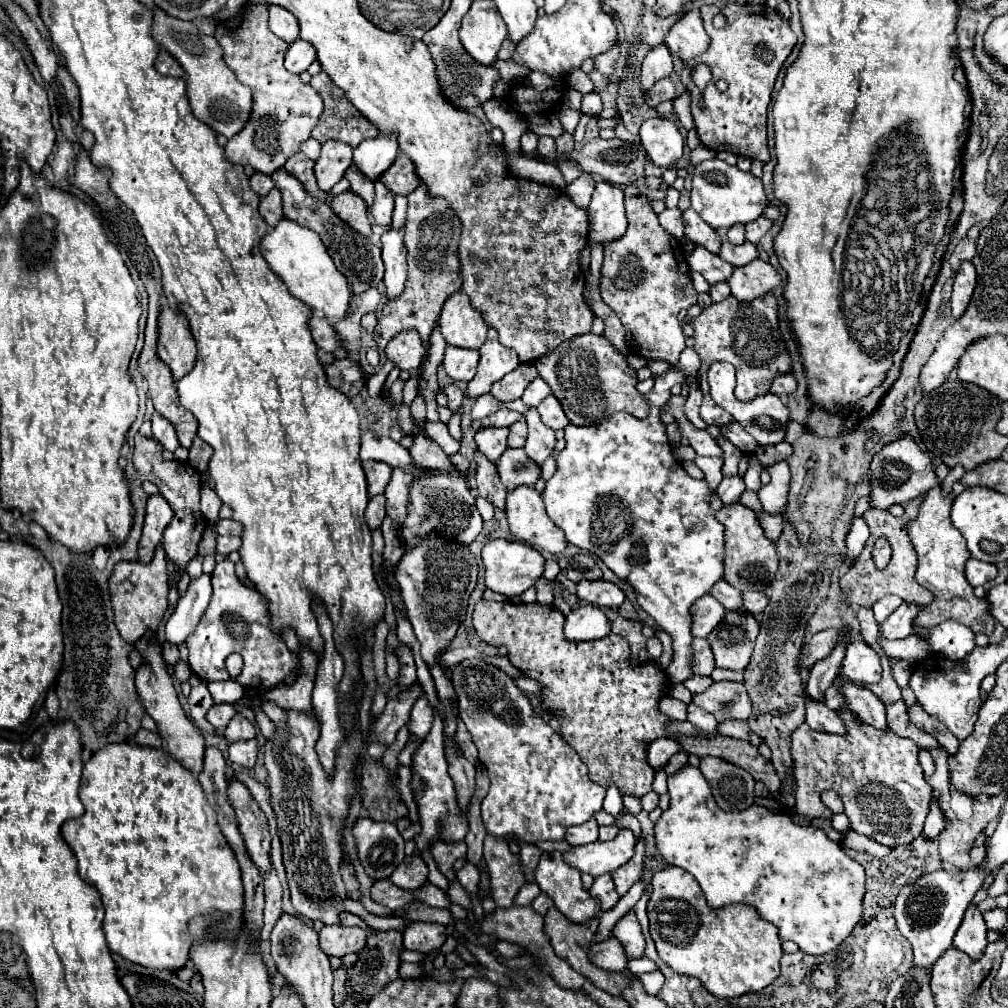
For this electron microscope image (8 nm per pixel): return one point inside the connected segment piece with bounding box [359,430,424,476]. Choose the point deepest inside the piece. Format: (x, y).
(372, 447)

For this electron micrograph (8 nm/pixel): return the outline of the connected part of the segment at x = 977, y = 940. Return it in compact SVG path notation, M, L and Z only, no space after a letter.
M972 904L966 910L966 916L954 936L954 948L964 952L966 956L970 956L970 960L980 960L988 946L986 932L988 932L988 928L984 924L984 918L982 918L980 910Z

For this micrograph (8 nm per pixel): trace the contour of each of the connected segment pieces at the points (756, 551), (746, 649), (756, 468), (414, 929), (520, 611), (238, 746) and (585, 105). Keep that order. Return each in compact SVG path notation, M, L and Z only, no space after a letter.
M726 504L722 506L716 514L716 520L722 522L726 526L724 530L724 540L726 540L726 554L724 554L724 578L728 584L732 584L734 588L738 588L740 592L746 590L756 590L756 592L764 592L778 570L778 556L776 556L776 544L770 542L764 536L764 530L756 518L756 514L740 504Z
M726 610L722 622L706 638L714 652L716 668L744 670L750 662L758 630L760 626L750 612Z
M752 460L752 464L748 466L748 472L744 474L744 482L746 482L746 488L750 488L750 490L760 490L760 472L762 472L762 466L756 462L756 460Z
M414 922L404 930L404 948L428 954L438 950L446 940L446 928L442 924Z
M480 600L480 602L476 604L474 612L472 612L472 626L474 626L476 634L478 634L486 644L494 644L494 646L500 646L500 644L502 644L502 646L506 646L506 648L508 648L508 660L510 660L520 672L524 672L524 676L528 676L528 678L536 680L538 684L542 684L542 694L540 694L542 708L544 708L548 714L560 718L560 728L562 728L560 734L562 734L562 738L578 752L578 756L582 758L582 762L588 766L588 772L590 772L590 780L592 780L592 782L600 784L602 788L608 788L610 784L614 784L614 786L618 786L618 790L620 790L622 796L624 796L624 794L630 794L630 796L636 796L636 798L640 798L640 796L644 796L646 792L652 790L652 780L654 780L654 776L656 776L656 770L648 764L648 746L650 746L654 740L658 740L658 738L672 738L672 734L666 730L670 718L668 718L666 714L662 714L660 708L658 708L660 698L662 698L664 694L668 694L668 690L670 690L670 680L668 680L666 672L659 668L656 662L632 666L630 664L630 648L628 648L628 642L626 642L622 636L616 636L616 634L610 634L610 636L600 638L600 640L586 640L586 642L572 642L572 640L566 640L566 636L564 636L564 614L562 614L558 608L554 608L552 604L550 604L550 606L544 606L544 604L538 604L538 602L534 602L534 604L512 604L512 602L490 602L490 600Z
M240 740L230 744L230 760L242 768L254 768L258 756L256 740Z
M590 92L582 98L582 114L588 116L598 116L602 112L602 100L598 96L598 92Z

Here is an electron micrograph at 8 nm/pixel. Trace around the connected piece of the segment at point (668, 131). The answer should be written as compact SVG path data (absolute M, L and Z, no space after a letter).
M650 118L640 126L640 140L646 156L656 164L670 168L682 156L684 138L678 124L666 118Z

